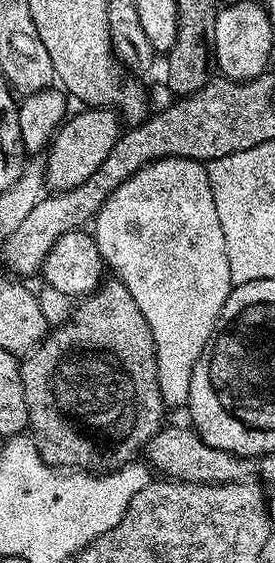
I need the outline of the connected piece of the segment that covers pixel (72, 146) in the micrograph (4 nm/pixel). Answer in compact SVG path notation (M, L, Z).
M91 108L78 110L63 123L62 127L55 133L52 145L48 150L46 159L46 182L54 192L72 190L80 186L112 154L120 135L120 117L117 112L108 108Z

